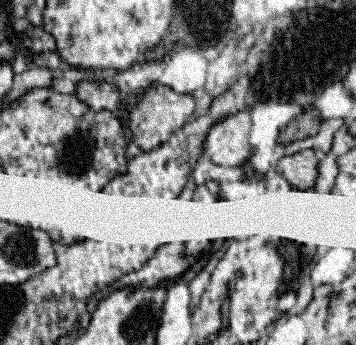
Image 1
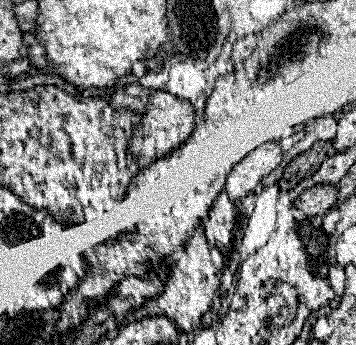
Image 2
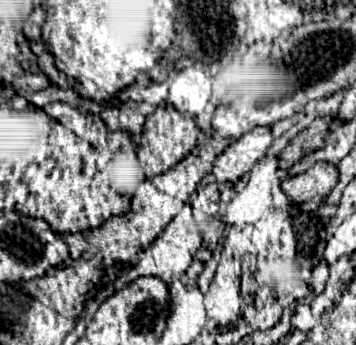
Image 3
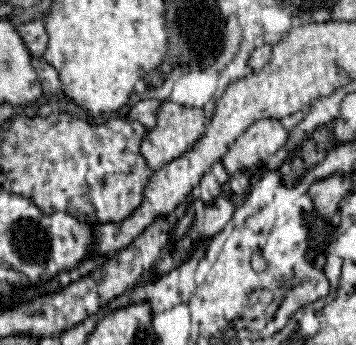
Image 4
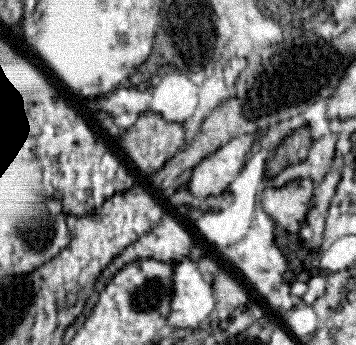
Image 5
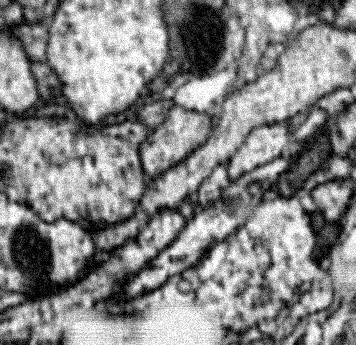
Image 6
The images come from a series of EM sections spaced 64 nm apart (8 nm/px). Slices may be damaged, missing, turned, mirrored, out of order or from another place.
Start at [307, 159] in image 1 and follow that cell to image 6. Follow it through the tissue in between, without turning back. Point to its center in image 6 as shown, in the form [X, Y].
[332, 199]

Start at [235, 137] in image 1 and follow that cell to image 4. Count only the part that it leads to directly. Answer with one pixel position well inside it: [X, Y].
[265, 137]

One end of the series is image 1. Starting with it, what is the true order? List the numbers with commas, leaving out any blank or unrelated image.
1, 5, 3, 2, 4, 6

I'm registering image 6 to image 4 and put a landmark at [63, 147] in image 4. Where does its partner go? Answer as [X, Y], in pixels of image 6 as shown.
[57, 148]

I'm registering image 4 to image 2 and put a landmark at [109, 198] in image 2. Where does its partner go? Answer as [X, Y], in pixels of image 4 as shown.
[124, 194]

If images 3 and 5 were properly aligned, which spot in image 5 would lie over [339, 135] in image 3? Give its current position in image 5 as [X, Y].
[324, 151]

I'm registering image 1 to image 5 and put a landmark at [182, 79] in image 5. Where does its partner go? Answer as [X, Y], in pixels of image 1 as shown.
[194, 59]

